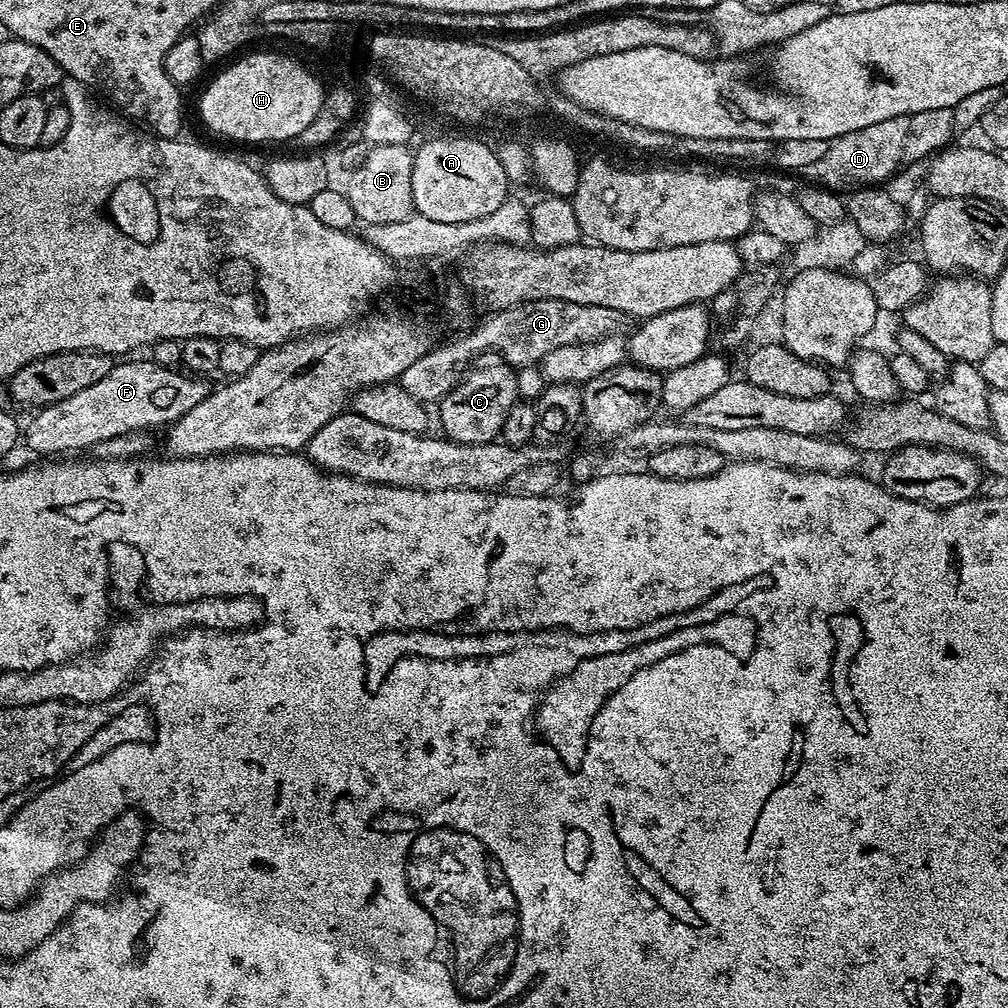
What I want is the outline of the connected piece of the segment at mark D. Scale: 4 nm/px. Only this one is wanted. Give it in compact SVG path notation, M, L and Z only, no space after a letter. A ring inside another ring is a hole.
M899 116L898 118L886 118L886 122L874 122L874 126L866 126L862 130L854 130L854 134L842 134L836 140L831 141L828 151L822 158L818 159L818 162L813 162L806 166L802 171L802 176L811 182L813 185L819 186L825 190L839 190L838 188L848 188L847 190L855 190L861 186L880 186L885 182L883 180L891 181L897 173L901 171L902 165L905 163L903 158L903 151L906 150L906 138L908 137L908 122L909 117Z

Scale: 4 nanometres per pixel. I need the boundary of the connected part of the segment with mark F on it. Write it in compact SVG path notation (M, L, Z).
M128 358L120 362L125 364L117 363L110 370L110 374L102 378L102 382L97 382L94 386L86 386L86 390L78 390L78 394L70 394L70 398L52 404L49 408L39 409L33 415L36 417L23 429L23 443L25 445L28 443L28 448L32 452L80 452L83 448L84 451L90 450L96 443L115 438L120 434L129 434L131 431L143 433L144 428L156 428L159 424L171 426L178 418L182 418L182 414L190 414L190 410L194 410L198 402L208 397L210 385L204 381L207 379L156 364L150 358L132 359L136 358Z

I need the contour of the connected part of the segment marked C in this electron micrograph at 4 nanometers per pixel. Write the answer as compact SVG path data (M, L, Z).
M494 352L475 357L472 369L459 377L458 383L439 401L440 428L455 444L490 444L501 435L506 416L518 403L517 369L510 367Z

